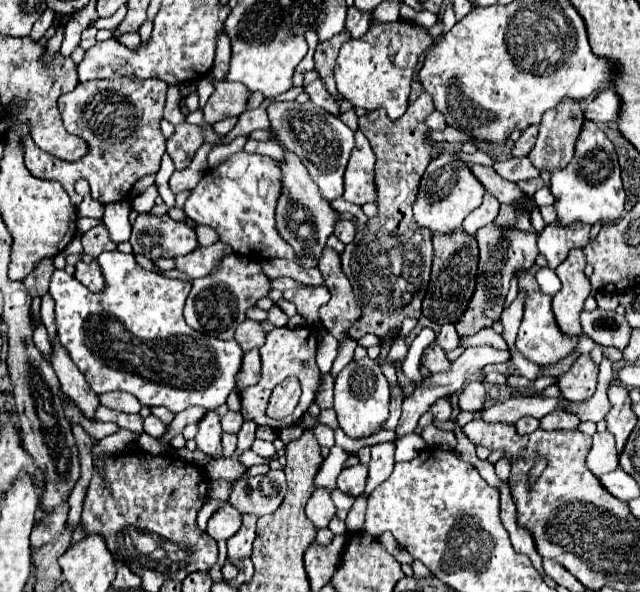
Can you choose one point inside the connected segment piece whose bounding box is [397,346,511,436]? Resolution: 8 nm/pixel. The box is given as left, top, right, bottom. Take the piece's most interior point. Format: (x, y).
(446, 383)

